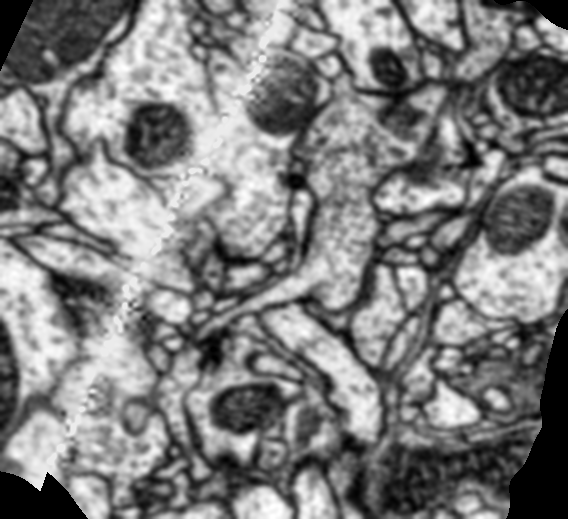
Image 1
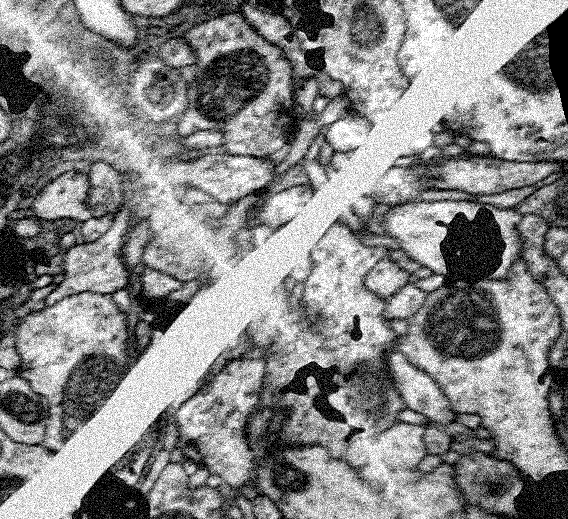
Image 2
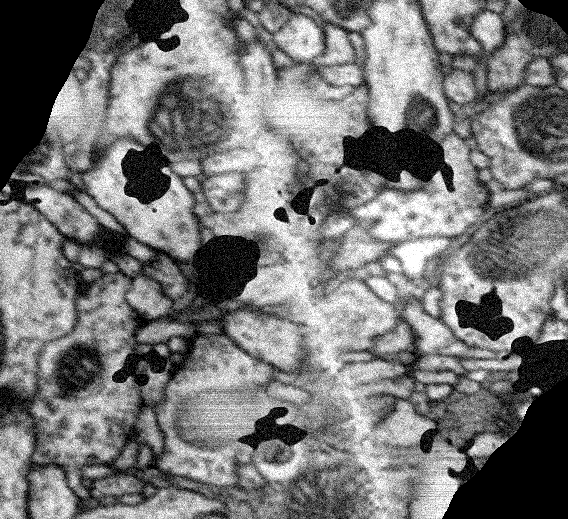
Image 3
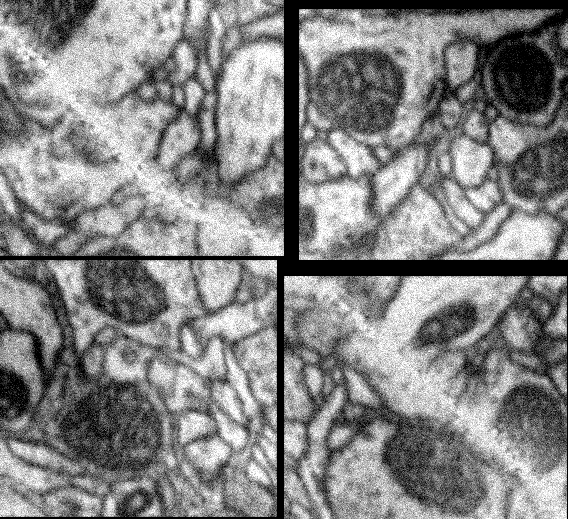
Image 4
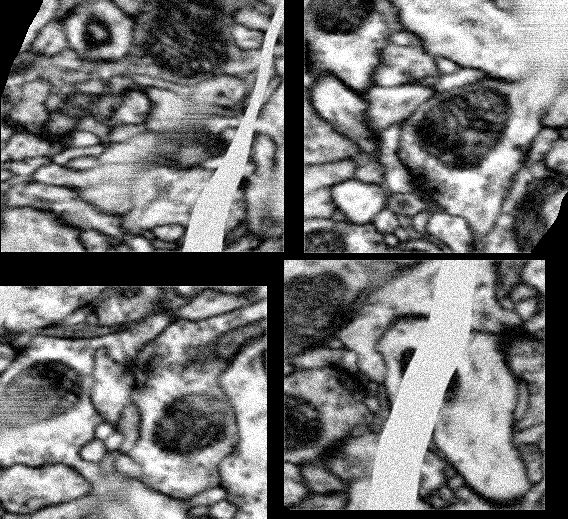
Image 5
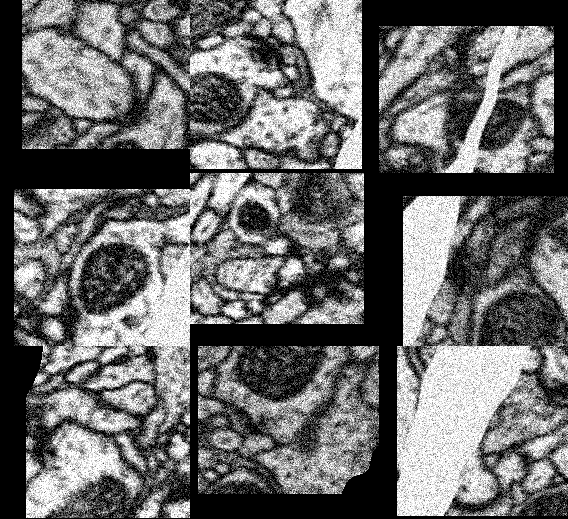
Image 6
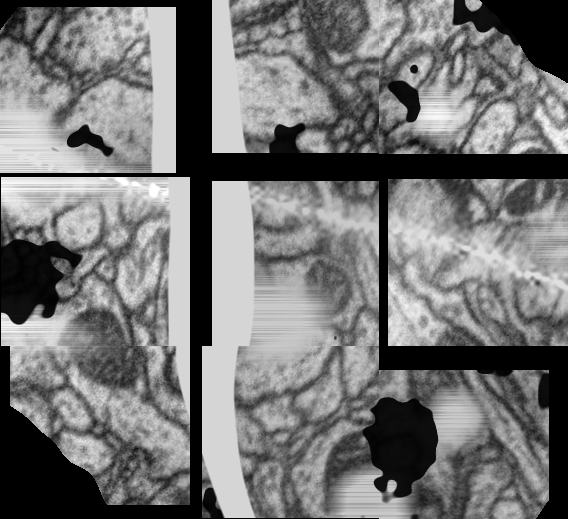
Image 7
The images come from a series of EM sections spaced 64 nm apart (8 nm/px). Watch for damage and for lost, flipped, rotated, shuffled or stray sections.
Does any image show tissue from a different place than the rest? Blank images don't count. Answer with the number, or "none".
none

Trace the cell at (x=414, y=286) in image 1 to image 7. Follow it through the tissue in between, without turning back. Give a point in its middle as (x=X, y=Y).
(x=366, y=185)

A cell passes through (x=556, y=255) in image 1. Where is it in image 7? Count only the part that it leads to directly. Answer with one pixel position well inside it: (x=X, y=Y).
(x=361, y=5)

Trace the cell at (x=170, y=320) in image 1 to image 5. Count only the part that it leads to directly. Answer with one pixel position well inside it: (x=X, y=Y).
(x=160, y=517)

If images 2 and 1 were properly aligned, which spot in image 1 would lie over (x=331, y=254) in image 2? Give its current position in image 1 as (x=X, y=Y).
(x=245, y=234)

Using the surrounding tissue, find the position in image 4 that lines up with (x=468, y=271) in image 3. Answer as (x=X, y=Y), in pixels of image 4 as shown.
(x=377, y=449)

